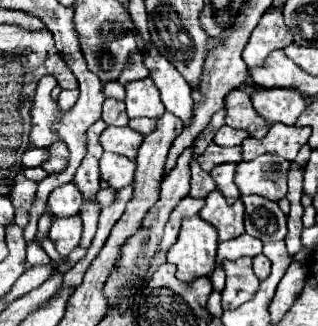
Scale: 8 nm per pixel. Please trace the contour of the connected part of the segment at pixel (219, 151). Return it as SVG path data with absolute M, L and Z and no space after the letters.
M210 144L204 152L202 152L202 156L198 156L196 160L198 160L198 164L202 166L202 170L206 170L206 172L210 172L214 166L218 166L218 164L222 164L222 162L240 162L242 160L242 148L240 146L230 146L230 148L222 148L222 146L218 146L218 144Z

